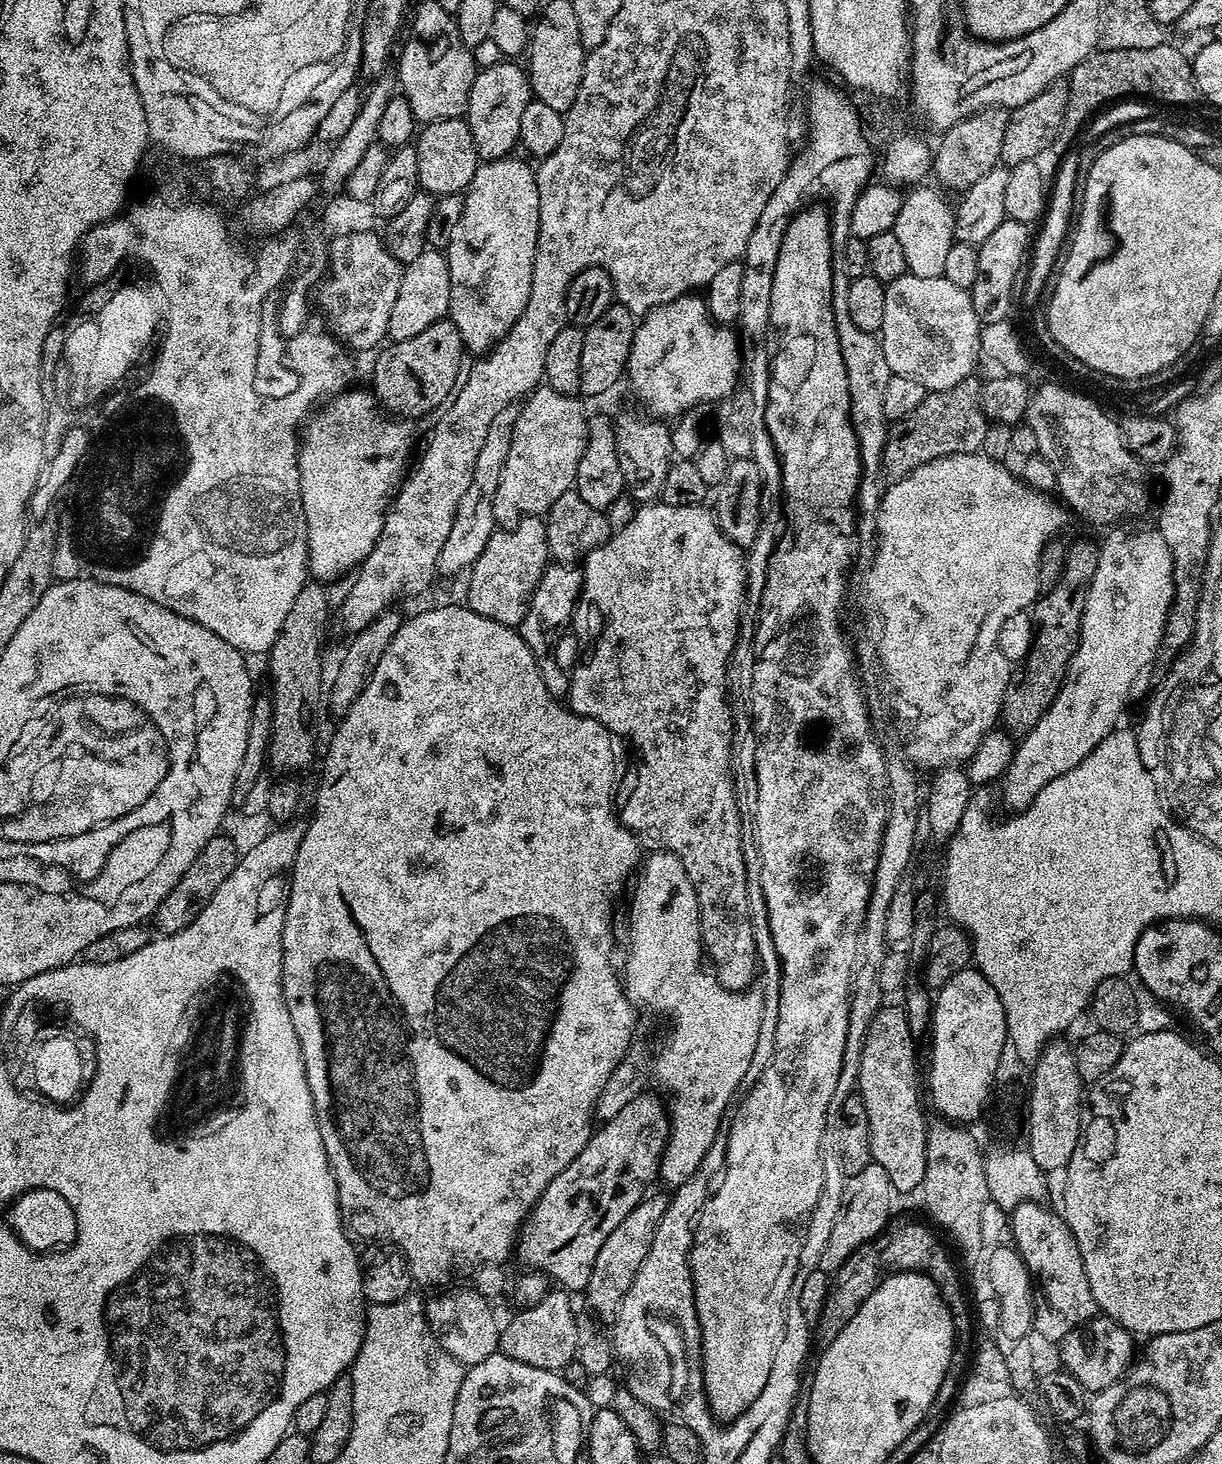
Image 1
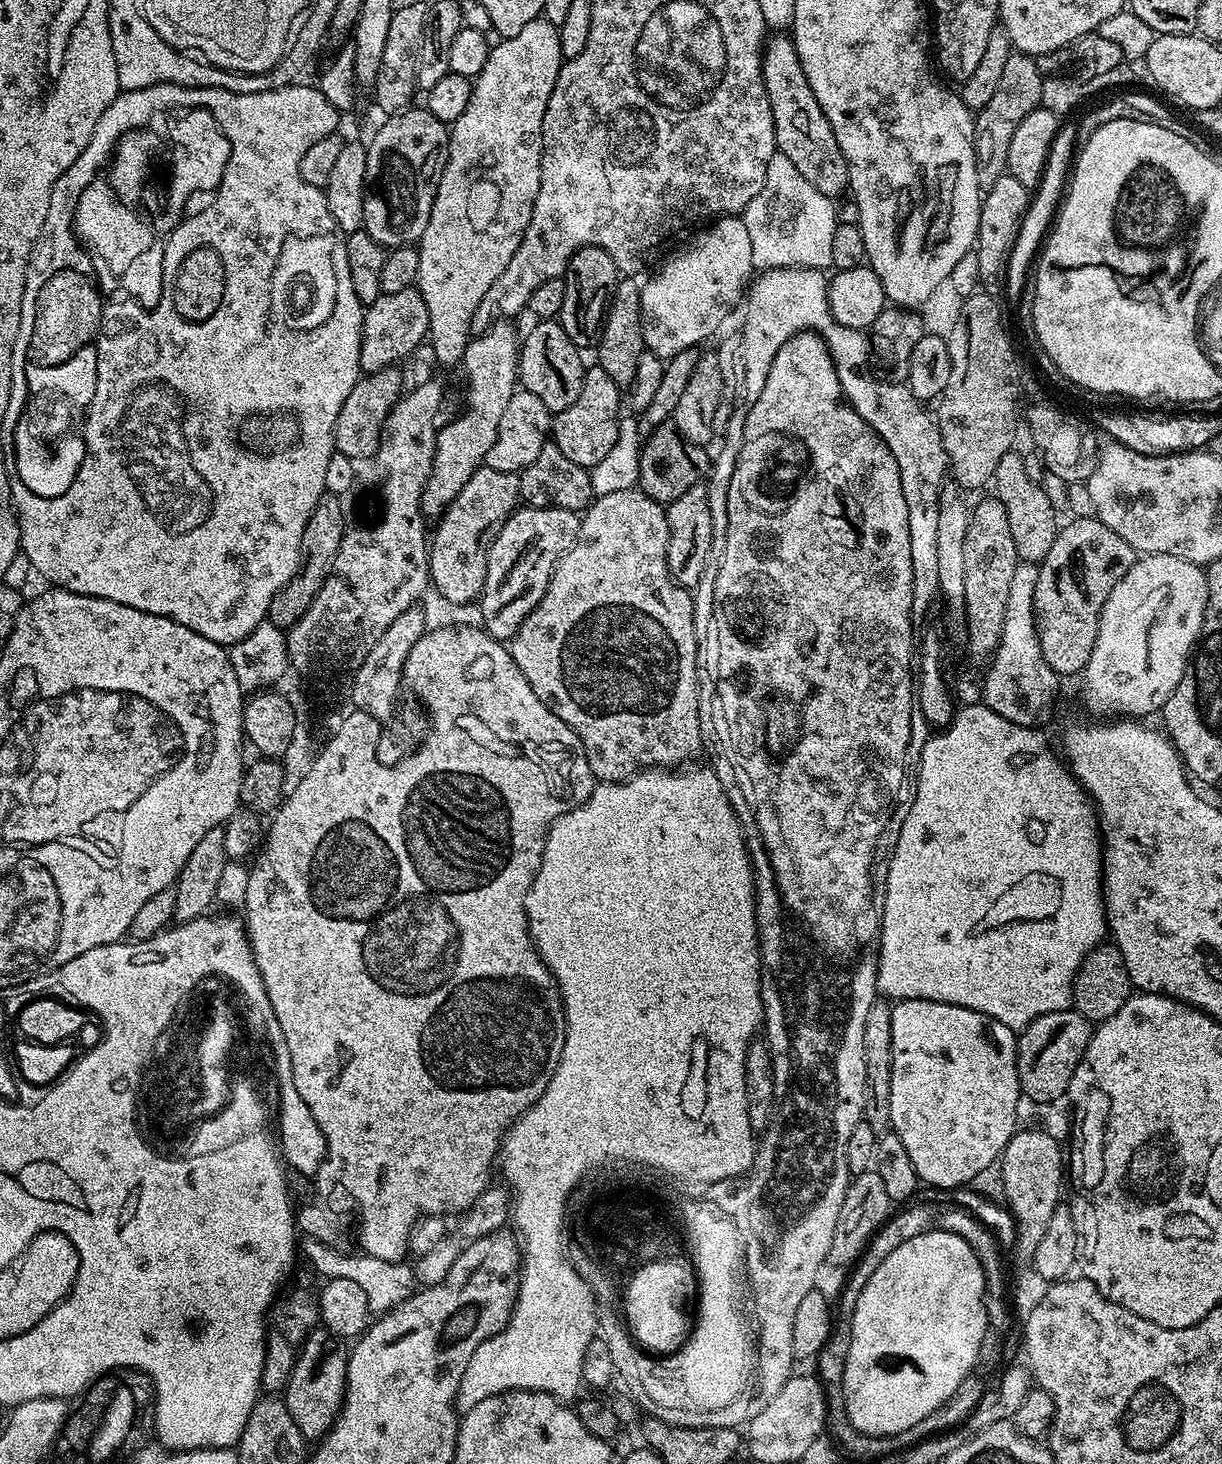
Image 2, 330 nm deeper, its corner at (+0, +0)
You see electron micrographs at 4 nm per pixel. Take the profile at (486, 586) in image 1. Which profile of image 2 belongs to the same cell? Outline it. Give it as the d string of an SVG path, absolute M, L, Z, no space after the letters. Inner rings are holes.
M481 466L470 482L462 486L448 511L437 523L441 524L436 528L436 536L434 532L430 540L430 584L442 594L442 598L455 604L471 604L484 591L490 546L520 503L520 478L515 472Z

